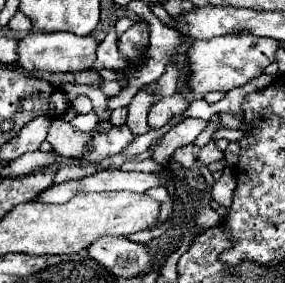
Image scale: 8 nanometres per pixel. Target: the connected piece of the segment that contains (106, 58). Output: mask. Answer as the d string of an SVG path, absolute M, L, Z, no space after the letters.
M115 27L109 29L107 37L97 49L97 61L95 61L95 71L101 69L123 69L123 59L117 53L117 31Z

